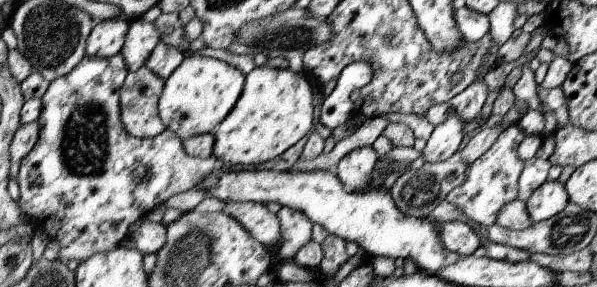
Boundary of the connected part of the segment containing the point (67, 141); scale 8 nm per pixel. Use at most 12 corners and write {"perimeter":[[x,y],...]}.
{"perimeter":[[121,53],[51,81],[19,207],[86,261],[214,171],[130,135]]}

